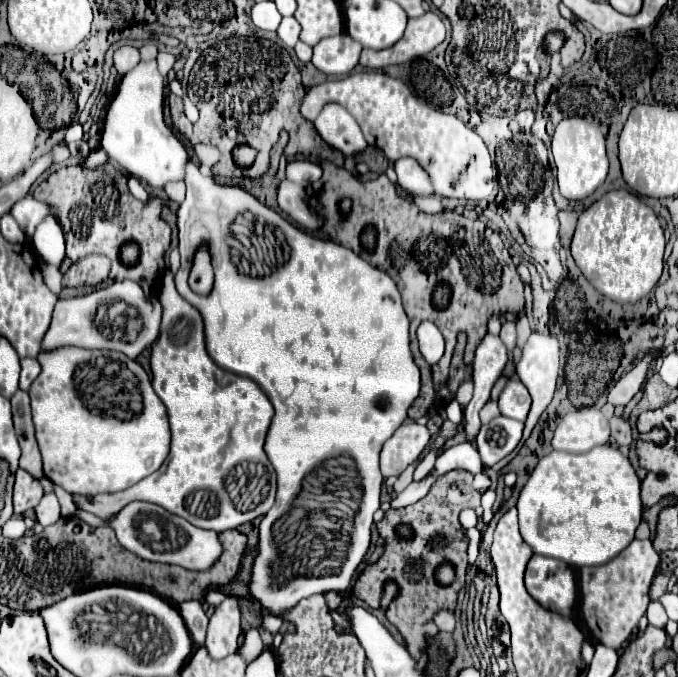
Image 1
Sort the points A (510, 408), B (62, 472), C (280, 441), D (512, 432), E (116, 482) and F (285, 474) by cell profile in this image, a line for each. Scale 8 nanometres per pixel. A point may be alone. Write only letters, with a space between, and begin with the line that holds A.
A
B E
C F
D

